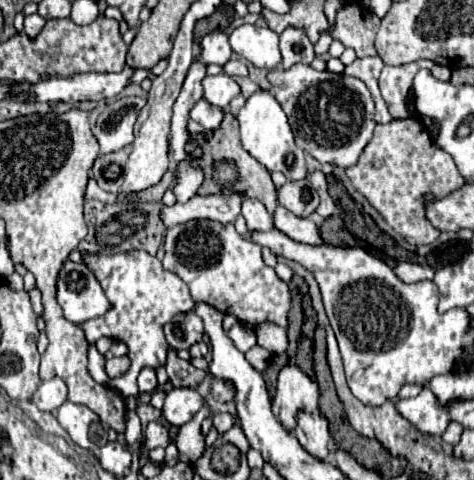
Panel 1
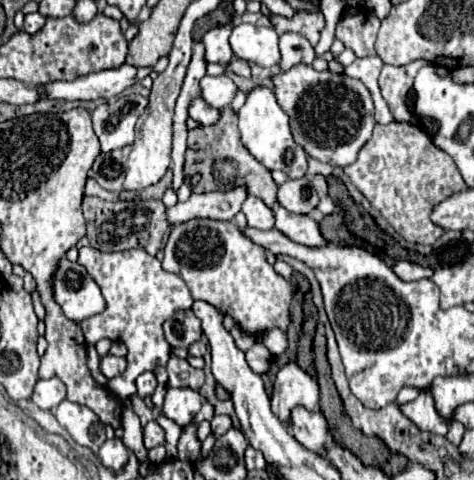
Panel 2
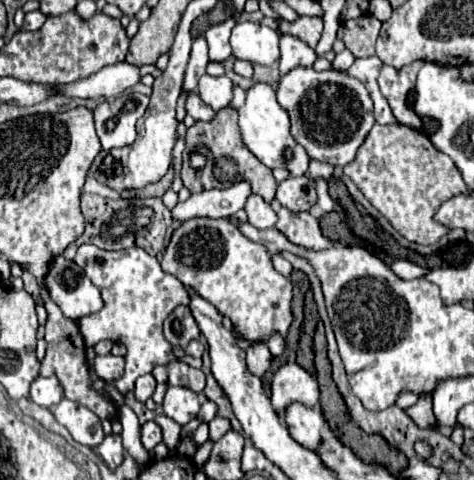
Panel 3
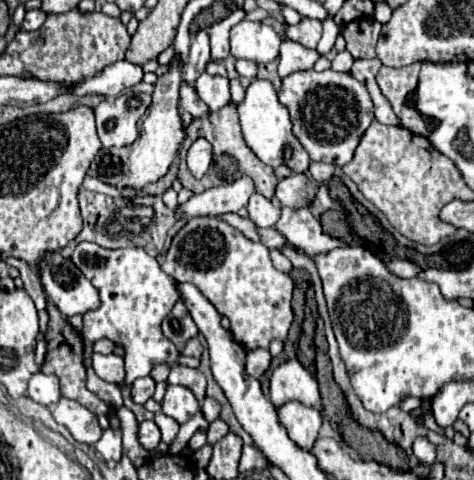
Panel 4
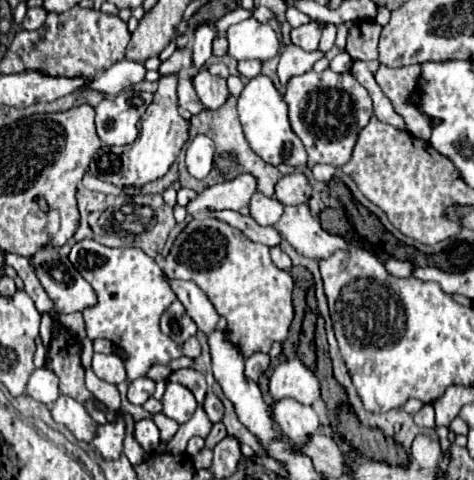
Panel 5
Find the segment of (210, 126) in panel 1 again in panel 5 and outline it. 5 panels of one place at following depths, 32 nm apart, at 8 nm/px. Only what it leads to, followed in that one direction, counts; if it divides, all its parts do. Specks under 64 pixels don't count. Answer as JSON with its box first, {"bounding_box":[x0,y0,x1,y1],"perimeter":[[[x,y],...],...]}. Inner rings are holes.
{"bounding_box":[178,78,204,114],"perimeter":[[[180,78],[178,84],[178,100],[180,100],[180,108],[188,110],[190,114],[200,114],[204,110],[204,104],[198,100],[196,90],[192,88],[188,78]]]}

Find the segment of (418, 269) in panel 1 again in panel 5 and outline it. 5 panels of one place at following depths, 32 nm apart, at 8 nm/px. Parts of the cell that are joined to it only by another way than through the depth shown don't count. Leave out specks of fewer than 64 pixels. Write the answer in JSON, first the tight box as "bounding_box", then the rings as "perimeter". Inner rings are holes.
{"bounding_box":[386,257,414,278],"perimeter":[[[389,257],[388,262],[386,262],[386,270],[390,272],[391,275],[399,278],[407,278],[412,275],[414,265],[408,261],[402,261],[395,257]]]}

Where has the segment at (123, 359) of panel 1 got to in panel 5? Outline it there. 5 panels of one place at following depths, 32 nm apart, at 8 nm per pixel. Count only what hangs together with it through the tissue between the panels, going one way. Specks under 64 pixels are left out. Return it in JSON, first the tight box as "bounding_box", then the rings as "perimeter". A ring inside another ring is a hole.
{"bounding_box":[92,354,126,384],"perimeter":[[[94,354],[92,370],[98,378],[102,378],[110,384],[120,384],[126,380],[124,362],[118,354]]]}

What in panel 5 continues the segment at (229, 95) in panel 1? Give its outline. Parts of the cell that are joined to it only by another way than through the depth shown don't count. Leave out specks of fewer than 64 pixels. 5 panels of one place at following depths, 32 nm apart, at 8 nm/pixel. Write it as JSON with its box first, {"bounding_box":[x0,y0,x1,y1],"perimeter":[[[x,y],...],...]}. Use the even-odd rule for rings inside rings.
{"bounding_box":[194,70,230,110],"perimeter":[[[202,70],[194,78],[194,88],[196,88],[196,94],[198,94],[200,102],[208,110],[218,110],[228,100],[228,94],[230,94],[228,86],[226,86],[226,78],[210,76],[208,70]]]}

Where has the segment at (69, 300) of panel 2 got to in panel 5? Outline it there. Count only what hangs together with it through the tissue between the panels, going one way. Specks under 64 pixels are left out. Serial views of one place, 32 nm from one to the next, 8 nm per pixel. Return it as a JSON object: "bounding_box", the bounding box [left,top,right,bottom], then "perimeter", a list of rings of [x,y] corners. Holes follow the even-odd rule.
{"bounding_box":[32,248,96,312],"perimeter":[[[44,248],[44,252],[38,252],[32,258],[32,266],[58,312],[82,312],[96,304],[94,288],[74,266],[70,270],[70,260],[62,258],[56,248]]]}

